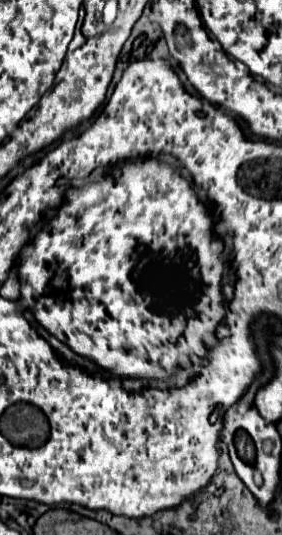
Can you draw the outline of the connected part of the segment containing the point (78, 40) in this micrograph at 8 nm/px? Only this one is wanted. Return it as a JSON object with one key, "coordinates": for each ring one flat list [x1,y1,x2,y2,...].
{"coordinates":[[85,16,78,17,78,21,77,21,76,28,74,31,74,36,68,46,68,51,74,51,75,49,81,47,86,42,85,37,81,33,81,26,82,26,84,17]]}

